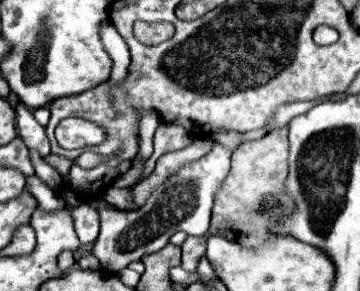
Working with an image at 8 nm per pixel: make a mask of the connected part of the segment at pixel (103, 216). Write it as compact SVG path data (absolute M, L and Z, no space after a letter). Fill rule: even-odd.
M213 143L213 149L195 163L185 165L173 177L169 177L137 211L121 211L107 205L100 209L100 231L91 253L101 261L101 269L117 273L133 261L141 261L143 255L163 249L171 235L185 231L187 235L203 237L209 231L213 197L227 177L231 151L221 143Z

